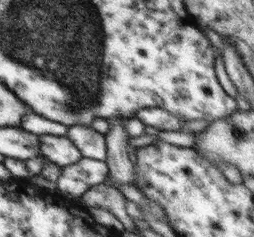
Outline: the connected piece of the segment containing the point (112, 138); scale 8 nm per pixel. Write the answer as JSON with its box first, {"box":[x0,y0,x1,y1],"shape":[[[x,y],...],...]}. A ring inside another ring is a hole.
{"box":[105,118,134,186],"shape":[[[110,118],[110,129],[105,134],[107,146],[106,164],[109,168],[110,184],[116,186],[122,184],[133,184],[134,166],[128,158],[130,146],[128,138],[131,136],[124,127],[127,118]]]}

